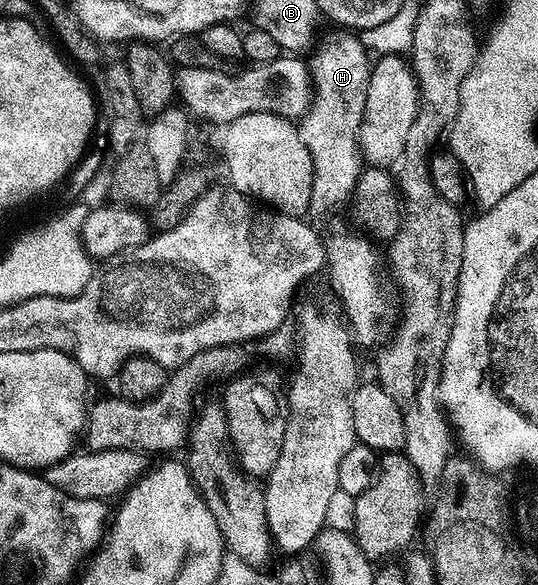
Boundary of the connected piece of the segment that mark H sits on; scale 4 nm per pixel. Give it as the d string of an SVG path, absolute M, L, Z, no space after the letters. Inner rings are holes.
M340 33L337 39L328 39L324 44L321 42L319 44L320 49L317 51L316 56L310 59L310 70L312 73L312 84L314 86L314 98L312 101L312 108L308 111L306 116L306 124L308 123L308 131L306 127L306 142L308 148L310 149L310 155L314 161L314 189L310 189L310 205L312 206L311 214L324 215L327 211L332 211L335 207L340 207L343 205L347 199L351 200L353 198L356 187L360 183L360 172L364 170L366 166L366 160L362 154L362 148L360 146L360 129L364 125L364 110L366 109L366 89L368 88L368 73L370 70L370 52L368 48L364 47L359 38L352 33Z

